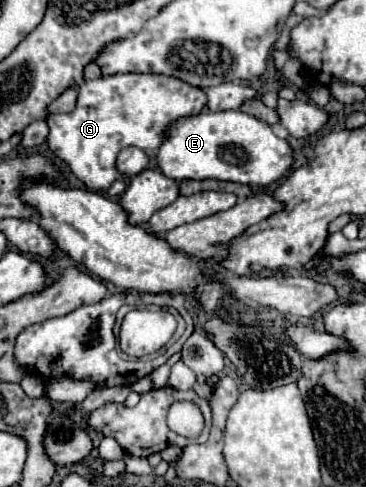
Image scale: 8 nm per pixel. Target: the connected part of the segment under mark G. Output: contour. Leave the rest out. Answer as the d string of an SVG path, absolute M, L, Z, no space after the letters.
M114 74L86 80L78 90L76 108L72 112L48 116L48 146L90 190L108 190L110 184L122 176L116 168L116 156L122 148L138 146L152 156L176 120L200 114L204 106L206 94L174 76Z

